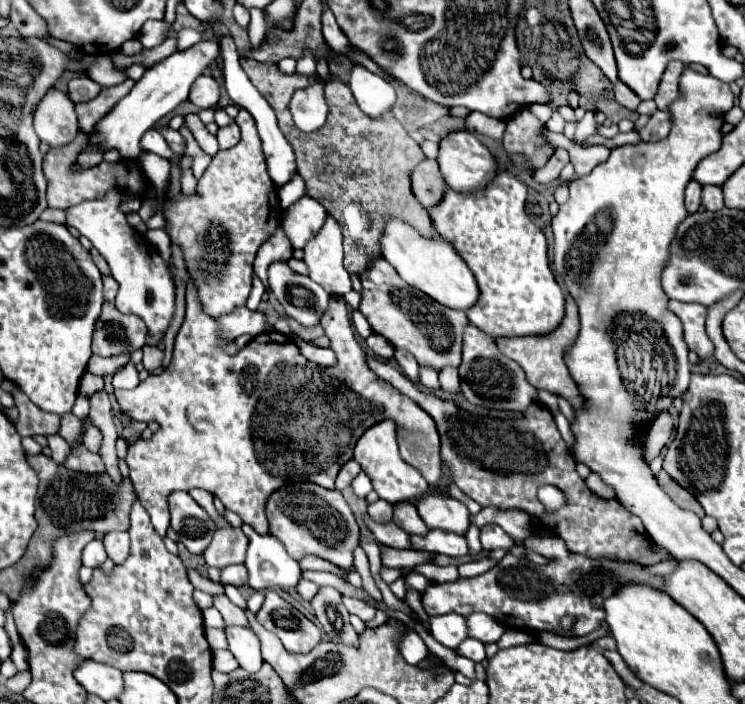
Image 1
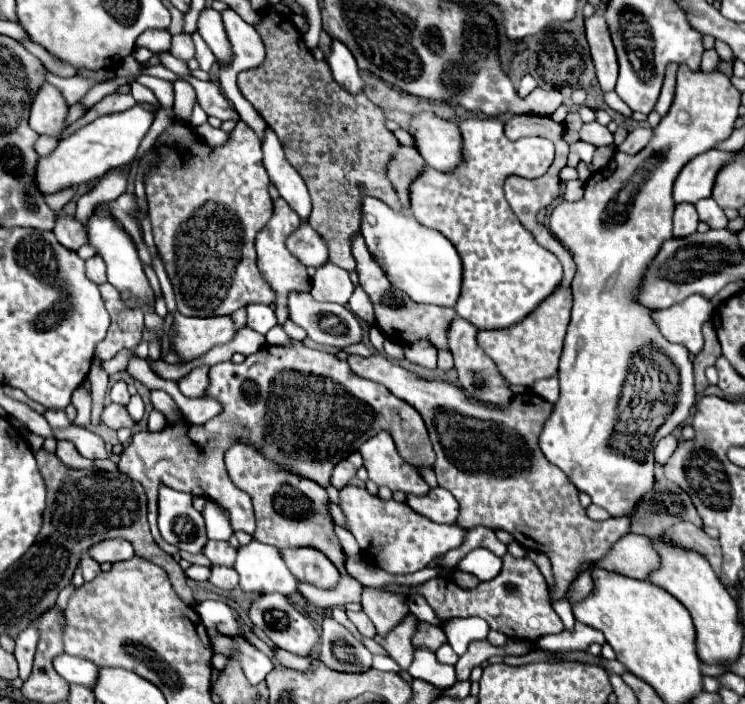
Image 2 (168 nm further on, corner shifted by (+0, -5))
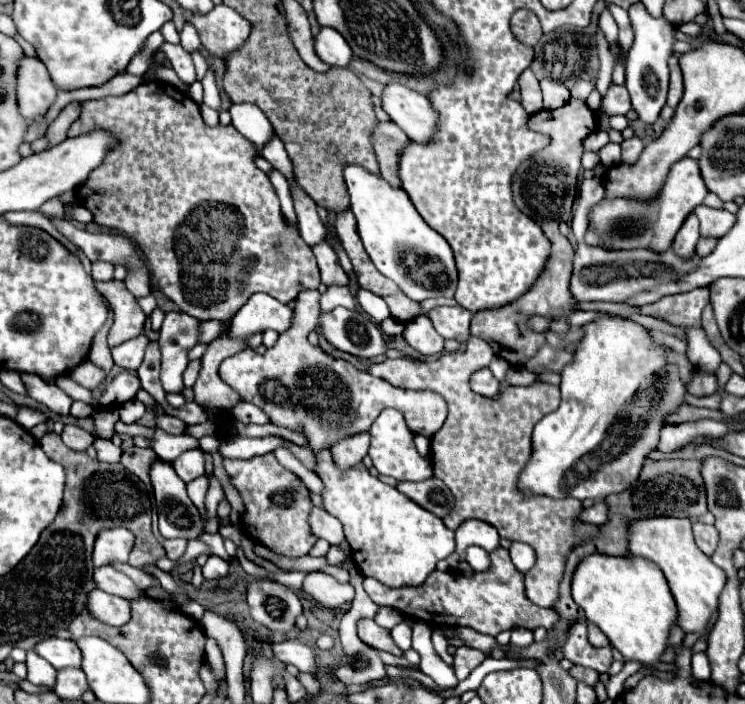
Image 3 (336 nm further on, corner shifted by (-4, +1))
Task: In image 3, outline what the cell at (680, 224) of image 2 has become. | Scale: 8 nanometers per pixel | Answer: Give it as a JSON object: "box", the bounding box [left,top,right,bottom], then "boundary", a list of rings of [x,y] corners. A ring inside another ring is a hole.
{"box":[672,212,700,258],"boundary":[[[690,212],[684,220],[684,224],[680,226],[676,238],[674,238],[674,244],[672,248],[676,250],[676,254],[684,256],[684,258],[690,258],[694,248],[696,248],[696,242],[700,238],[700,230],[698,230],[698,216],[694,212]]]}

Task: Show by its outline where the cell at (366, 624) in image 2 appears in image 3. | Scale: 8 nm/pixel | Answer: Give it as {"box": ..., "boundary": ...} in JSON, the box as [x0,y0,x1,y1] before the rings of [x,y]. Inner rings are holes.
{"box":[358,618,402,656],"boundary":[[[362,618],[358,620],[358,636],[362,642],[374,646],[374,648],[380,648],[380,650],[386,650],[394,656],[402,656],[402,650],[398,650],[398,646],[394,644],[392,636],[390,636],[390,630],[378,626],[372,618]]]}

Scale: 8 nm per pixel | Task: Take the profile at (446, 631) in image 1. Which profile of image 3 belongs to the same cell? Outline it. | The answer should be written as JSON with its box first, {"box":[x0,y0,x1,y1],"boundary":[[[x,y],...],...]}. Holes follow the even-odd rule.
{"box":[432,630,453,665],"boundary":[[[436,630],[432,632],[432,644],[436,648],[436,652],[440,654],[441,658],[450,665],[453,665],[453,655],[448,652],[448,640],[442,634],[436,634]]]}

